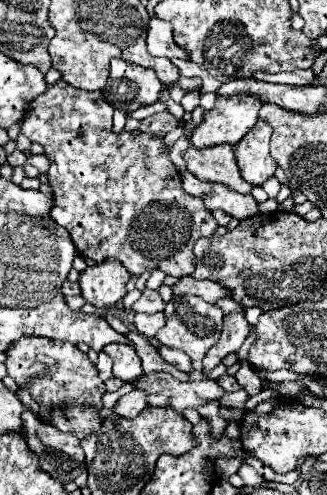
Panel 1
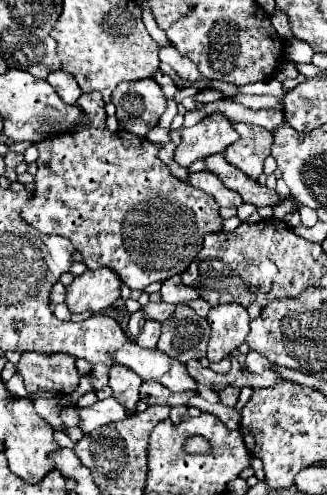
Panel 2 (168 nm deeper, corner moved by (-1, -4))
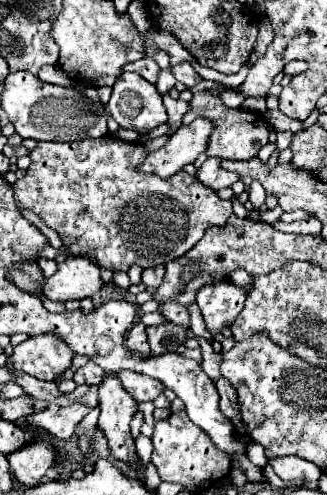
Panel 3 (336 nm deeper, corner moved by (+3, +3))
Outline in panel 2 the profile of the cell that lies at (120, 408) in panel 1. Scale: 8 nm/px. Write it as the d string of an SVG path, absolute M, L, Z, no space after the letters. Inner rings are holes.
M104 399L104 401L98 401L96 405L92 407L82 407L80 409L80 429L84 433L88 431L94 431L102 425L108 425L108 423L114 423L114 421L124 421L128 419L130 413L126 411L126 407L122 407L122 403L118 403L116 399Z

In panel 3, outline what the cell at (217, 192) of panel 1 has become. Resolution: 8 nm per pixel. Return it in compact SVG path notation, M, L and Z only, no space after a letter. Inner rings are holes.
M206 160L204 166L198 170L196 178L210 186L212 190L220 190L220 188L226 188L226 186L232 186L240 176L236 172L230 172L230 170L224 170L220 166L220 160Z

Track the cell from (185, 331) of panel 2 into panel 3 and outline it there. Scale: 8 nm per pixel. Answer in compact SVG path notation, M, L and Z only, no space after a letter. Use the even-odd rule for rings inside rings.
M162 324L162 326L148 326L148 344L154 356L166 354L166 352L176 352L178 346L184 344L188 328L178 328L176 324Z

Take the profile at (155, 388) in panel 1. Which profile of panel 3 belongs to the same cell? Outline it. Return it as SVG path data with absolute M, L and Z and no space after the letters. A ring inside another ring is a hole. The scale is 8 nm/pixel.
M122 370L122 372L116 372L116 376L120 378L122 382L122 388L126 388L126 392L130 392L130 396L140 404L140 402L148 402L148 400L154 400L164 388L162 388L162 382L146 376L146 374L136 374L136 372L130 372L130 370Z

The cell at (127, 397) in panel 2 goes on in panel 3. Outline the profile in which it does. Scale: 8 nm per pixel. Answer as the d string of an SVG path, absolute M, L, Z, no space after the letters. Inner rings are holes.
M110 374L100 384L100 418L98 430L102 430L110 456L128 464L138 476L142 472L142 460L134 450L134 438L130 436L130 420L136 414L138 406L130 400L130 394L118 384L118 378Z

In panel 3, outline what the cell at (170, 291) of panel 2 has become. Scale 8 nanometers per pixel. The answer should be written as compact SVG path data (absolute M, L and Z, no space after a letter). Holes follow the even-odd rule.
M162 266L144 268L142 270L142 284L146 288L158 288L158 284L162 284L162 276L164 276L164 268Z

